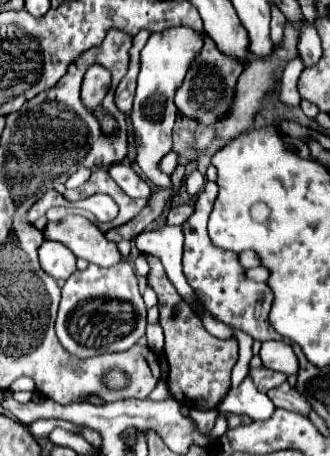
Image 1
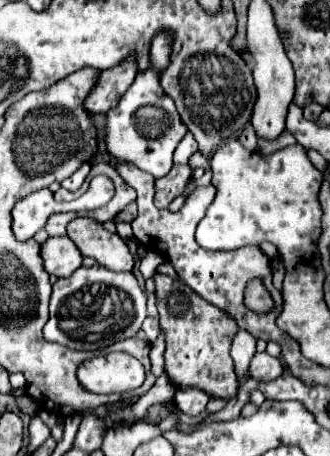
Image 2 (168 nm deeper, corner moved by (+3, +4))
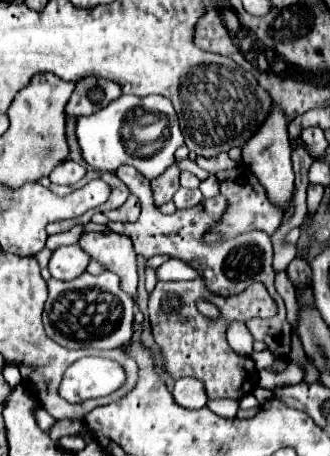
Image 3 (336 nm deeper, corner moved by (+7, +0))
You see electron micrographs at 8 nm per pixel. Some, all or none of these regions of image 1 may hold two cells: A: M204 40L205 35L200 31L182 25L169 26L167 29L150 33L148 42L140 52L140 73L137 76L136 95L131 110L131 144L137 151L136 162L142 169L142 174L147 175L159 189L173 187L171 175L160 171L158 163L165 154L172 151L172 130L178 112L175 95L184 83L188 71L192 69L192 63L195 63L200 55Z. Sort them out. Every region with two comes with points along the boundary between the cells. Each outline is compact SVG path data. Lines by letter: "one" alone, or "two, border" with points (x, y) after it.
A: one

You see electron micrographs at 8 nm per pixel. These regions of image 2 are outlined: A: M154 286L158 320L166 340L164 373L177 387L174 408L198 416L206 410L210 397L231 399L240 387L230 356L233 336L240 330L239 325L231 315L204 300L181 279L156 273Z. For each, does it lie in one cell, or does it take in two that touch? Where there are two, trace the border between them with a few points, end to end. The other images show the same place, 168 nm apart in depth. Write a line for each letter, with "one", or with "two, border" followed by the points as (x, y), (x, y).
A: two, border (177, 388), (195, 386), (210, 396)

